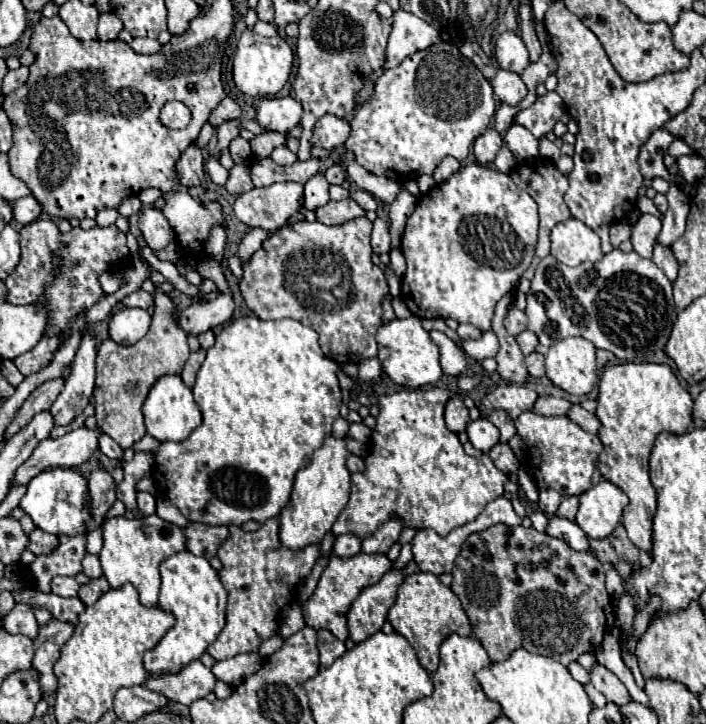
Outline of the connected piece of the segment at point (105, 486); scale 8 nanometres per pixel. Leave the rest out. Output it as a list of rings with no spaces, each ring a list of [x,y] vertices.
[[[105,470],[91,472],[89,498],[91,498],[91,506],[93,506],[93,518],[89,518],[89,530],[87,532],[93,532],[93,530],[97,530],[101,526],[101,522],[105,520],[107,510],[117,500],[115,482],[113,482],[109,472],[105,472]]]

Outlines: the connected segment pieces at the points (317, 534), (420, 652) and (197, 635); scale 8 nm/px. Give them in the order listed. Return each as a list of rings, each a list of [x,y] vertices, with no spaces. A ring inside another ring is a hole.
[[[327,436],[323,446],[315,450],[311,464],[297,472],[291,500],[279,514],[279,542],[283,548],[293,552],[303,550],[309,544],[319,544],[323,536],[331,530],[333,522],[345,508],[351,490],[351,474],[345,466],[349,450],[345,448],[345,440]]]
[[[419,572],[419,574],[411,574],[405,578],[405,582],[399,586],[397,590],[397,600],[389,610],[387,616],[389,624],[409,640],[409,644],[415,648],[419,664],[427,670],[427,672],[435,672],[437,670],[437,656],[431,656],[431,652],[437,648],[433,648],[431,644],[431,636],[447,636],[447,630],[453,632],[459,626],[457,624],[469,624],[467,614],[459,602],[459,598],[451,592],[451,588],[443,586],[441,580],[431,574],[431,572]],[[449,624],[449,626],[447,626]]]
[[[183,550],[161,564],[159,606],[175,614],[175,626],[159,640],[159,644],[153,650],[145,654],[145,668],[153,676],[163,672],[177,672],[191,660],[201,658],[201,654],[225,626],[227,592],[219,580],[217,570],[213,570],[207,558]]]

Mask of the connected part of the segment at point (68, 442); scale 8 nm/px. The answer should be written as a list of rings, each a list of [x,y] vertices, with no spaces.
[[[77,428],[59,438],[47,438],[39,442],[33,454],[17,468],[11,486],[29,484],[33,476],[47,468],[77,468],[97,450],[97,430]]]

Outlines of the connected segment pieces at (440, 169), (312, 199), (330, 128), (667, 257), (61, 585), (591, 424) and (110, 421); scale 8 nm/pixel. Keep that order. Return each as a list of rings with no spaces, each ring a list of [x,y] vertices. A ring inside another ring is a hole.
[[[445,156],[439,162],[439,166],[435,168],[433,178],[435,178],[435,182],[445,182],[445,178],[451,178],[459,168],[461,168],[461,162],[459,160],[455,160],[453,156]]]
[[[315,174],[309,182],[305,182],[303,206],[307,210],[317,210],[329,202],[329,182],[323,174]]]
[[[327,114],[317,120],[317,126],[313,128],[311,144],[317,148],[333,150],[335,146],[341,146],[349,138],[349,132],[351,132],[351,126],[347,120]]]
[[[655,242],[655,246],[653,246],[653,258],[651,258],[651,260],[665,272],[665,276],[667,276],[671,282],[677,278],[679,264],[677,264],[673,252],[671,252],[667,246],[661,246],[659,242]]]
[[[57,576],[57,578],[53,578],[51,588],[53,588],[53,594],[65,596],[65,598],[73,598],[79,592],[77,580],[75,578],[69,578],[69,576]]]
[[[575,404],[575,406],[569,410],[567,416],[569,416],[573,422],[577,422],[585,432],[597,434],[597,430],[601,428],[601,422],[597,420],[597,416],[595,416],[593,412],[587,412],[587,410],[581,408],[579,404]]]
[[[157,290],[153,296],[155,314],[147,336],[141,338],[135,346],[121,346],[113,340],[103,340],[97,352],[97,380],[93,390],[97,426],[101,426],[121,448],[131,448],[145,436],[145,420],[141,414],[141,406],[157,378],[165,374],[181,374],[189,358],[187,334],[173,320],[173,300],[161,290]]]

